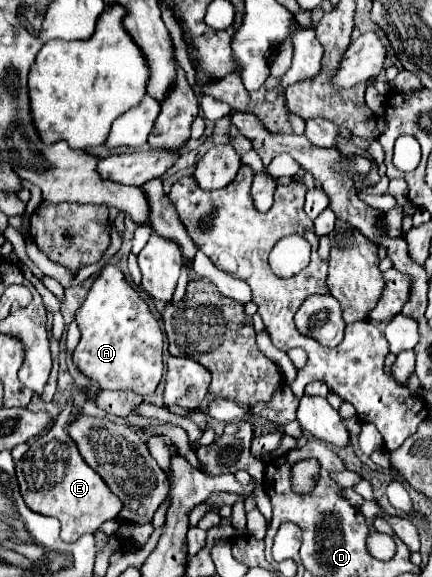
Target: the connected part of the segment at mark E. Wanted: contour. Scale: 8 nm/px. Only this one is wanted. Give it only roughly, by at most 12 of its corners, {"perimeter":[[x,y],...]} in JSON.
{"perimeter":[[72,407],[16,463],[24,503],[74,543],[122,501],[66,433]]}

